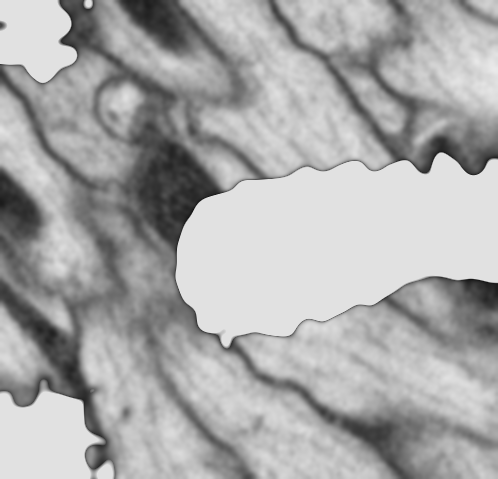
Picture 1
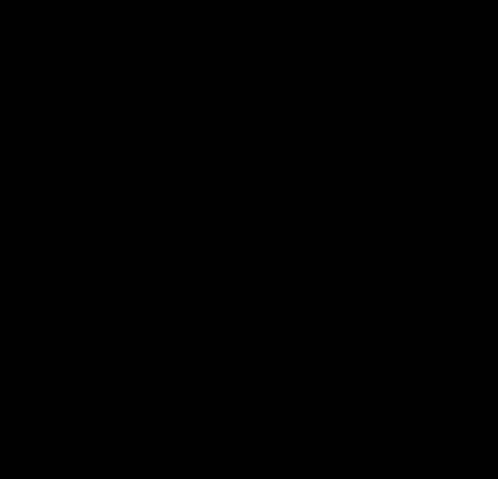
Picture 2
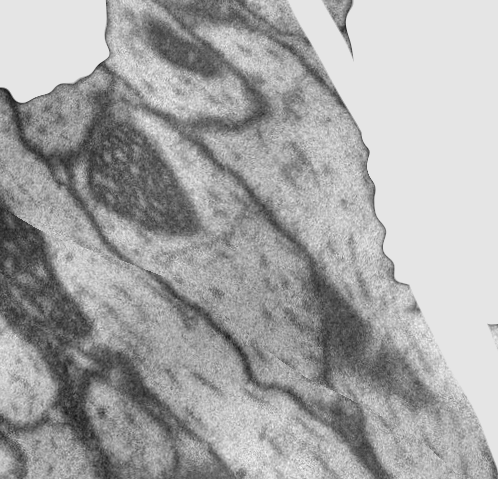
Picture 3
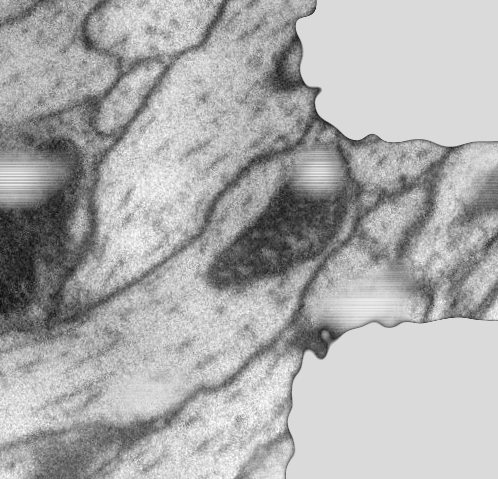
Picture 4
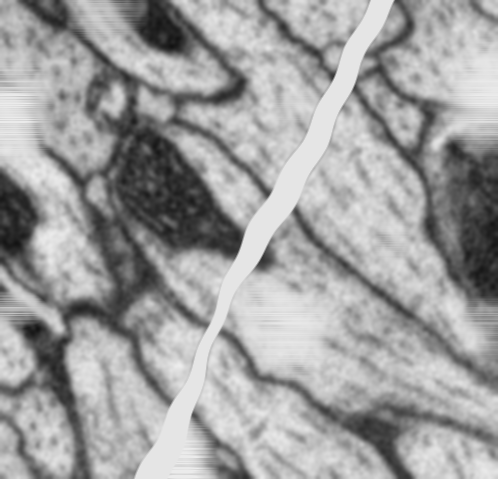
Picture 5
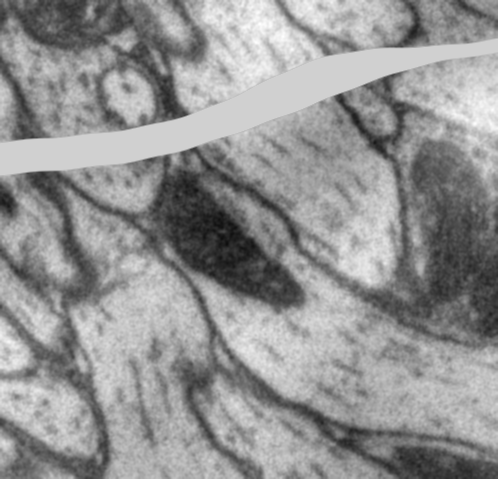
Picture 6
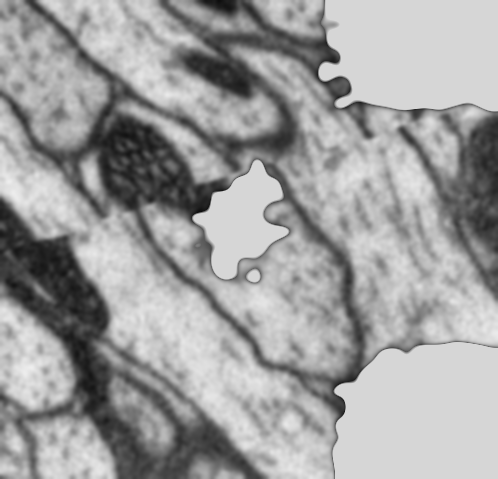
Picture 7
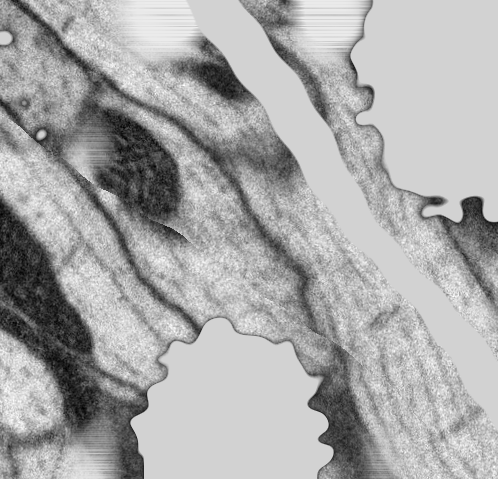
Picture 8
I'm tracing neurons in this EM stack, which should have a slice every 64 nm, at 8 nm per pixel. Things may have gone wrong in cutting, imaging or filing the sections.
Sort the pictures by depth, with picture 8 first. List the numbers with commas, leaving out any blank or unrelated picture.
8, 7, 3, 5, 1, 4, 6

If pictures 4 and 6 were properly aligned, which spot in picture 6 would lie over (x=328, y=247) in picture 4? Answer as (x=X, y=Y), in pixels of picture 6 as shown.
(x=171, y=259)

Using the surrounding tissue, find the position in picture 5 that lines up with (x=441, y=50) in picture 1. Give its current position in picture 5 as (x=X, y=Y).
(x=451, y=54)

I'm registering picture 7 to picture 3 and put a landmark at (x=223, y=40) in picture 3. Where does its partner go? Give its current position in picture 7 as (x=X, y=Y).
(x=234, y=48)

